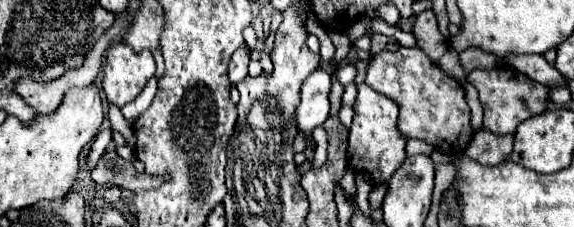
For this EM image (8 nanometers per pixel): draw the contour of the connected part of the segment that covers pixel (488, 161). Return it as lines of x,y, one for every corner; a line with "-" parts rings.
482,128
472,136
472,140
466,148
466,156
476,160
478,164
496,166
510,156
512,144
514,144
514,134
498,136
494,132

